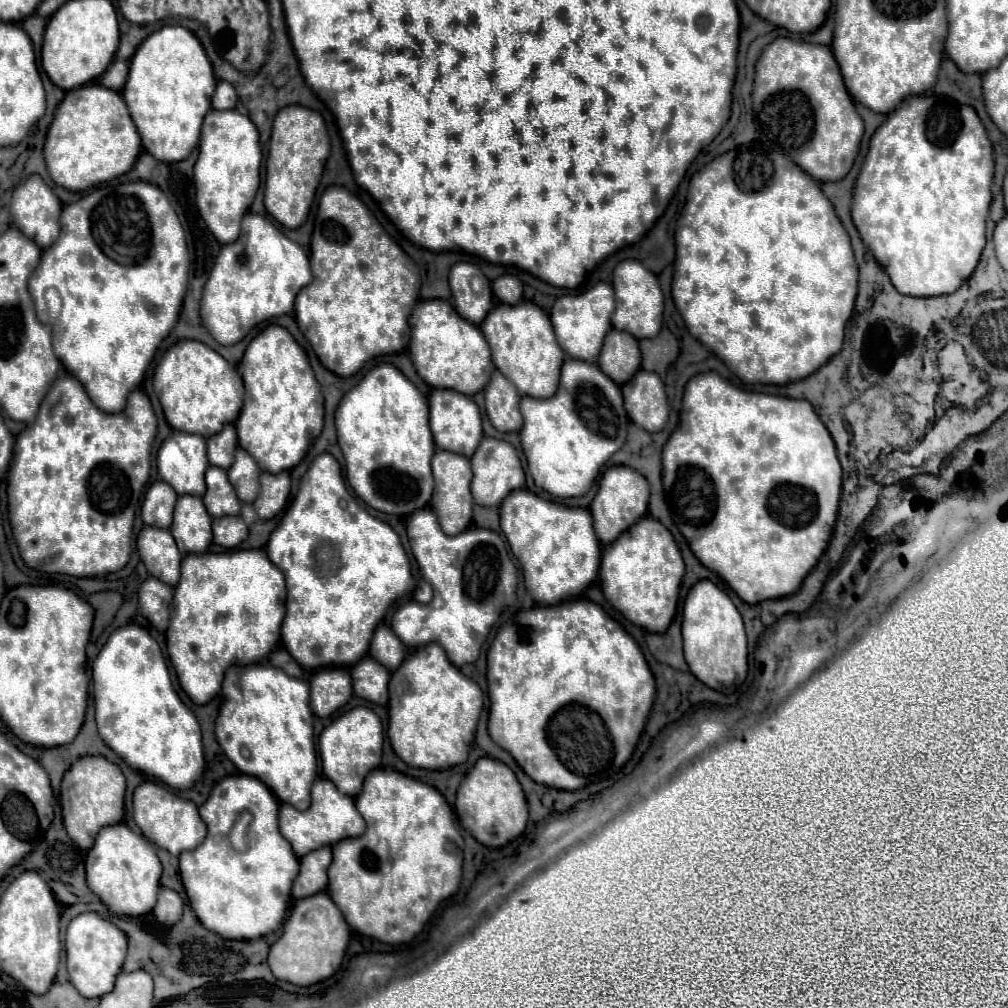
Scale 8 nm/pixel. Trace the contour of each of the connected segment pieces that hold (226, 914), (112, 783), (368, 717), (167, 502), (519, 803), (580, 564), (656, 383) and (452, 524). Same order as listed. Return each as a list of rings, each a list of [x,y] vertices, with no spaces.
[[[229,775],[213,787],[209,799],[199,807],[199,813],[207,825],[207,837],[197,849],[179,855],[179,875],[187,899],[201,925],[225,939],[245,941],[277,931],[287,913],[287,903],[291,897],[293,877],[297,877],[299,859],[277,829],[279,803],[275,795],[269,791],[265,783],[257,781],[257,777]]]
[[[81,757],[63,777],[61,783],[61,807],[63,825],[69,837],[81,847],[91,849],[95,835],[105,825],[121,823],[125,801],[125,777],[121,769],[105,757]]]
[[[355,707],[337,717],[319,737],[319,753],[323,761],[323,773],[331,779],[341,793],[355,797],[361,791],[363,779],[369,771],[379,767],[383,755],[383,725],[381,719],[367,707]]]
[[[155,481],[143,499],[141,517],[145,525],[163,527],[169,529],[173,523],[173,505],[177,501],[177,493],[173,493],[171,485],[165,485],[165,481]]]
[[[481,757],[465,777],[457,791],[455,811],[461,827],[491,849],[499,849],[519,837],[525,831],[529,817],[527,801],[515,773],[505,763],[491,757]]]
[[[527,489],[513,491],[501,505],[501,530],[510,549],[517,557],[523,575],[523,581],[531,597],[541,605],[555,605],[563,599],[581,595],[597,577],[601,547],[593,529],[593,519],[587,509],[565,507],[547,499],[537,497]]]
[[[641,369],[629,383],[623,385],[623,397],[629,417],[641,429],[655,433],[665,427],[669,407],[663,381],[657,377],[657,373]]]
[[[435,451],[433,455],[433,477],[435,477],[435,493],[431,499],[431,507],[439,517],[439,525],[447,535],[457,535],[471,525],[471,509],[473,497],[469,489],[469,481],[473,479],[473,471],[467,457],[449,451]]]

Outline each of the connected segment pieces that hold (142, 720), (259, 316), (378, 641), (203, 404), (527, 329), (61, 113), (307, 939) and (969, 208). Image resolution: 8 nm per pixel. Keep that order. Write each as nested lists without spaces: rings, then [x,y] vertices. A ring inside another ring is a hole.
[[[129,623],[111,633],[105,647],[95,657],[93,665],[93,697],[99,735],[131,769],[153,775],[173,789],[189,789],[205,770],[201,729],[195,715],[181,703],[169,677],[169,669],[157,641],[139,625]]]
[[[247,213],[241,223],[241,237],[217,255],[215,267],[205,283],[201,319],[213,339],[221,345],[241,341],[255,325],[293,313],[297,293],[313,281],[307,253],[287,239],[267,217]]]
[[[379,625],[373,635],[369,655],[381,665],[385,665],[389,671],[395,671],[405,657],[405,647],[401,645],[399,637],[389,627]]]
[[[201,341],[175,343],[155,367],[153,387],[169,425],[201,437],[219,433],[225,423],[235,423],[243,405],[244,386],[237,369]]]
[[[521,301],[517,305],[501,303],[489,311],[481,323],[481,331],[489,341],[495,367],[515,383],[521,395],[551,397],[555,393],[565,355],[557,345],[553,325],[541,307],[531,301]]]
[[[83,85],[59,103],[47,131],[45,161],[51,179],[69,191],[87,191],[127,173],[141,153],[141,139],[123,97],[103,85]]]
[[[317,893],[305,899],[295,901],[289,919],[283,925],[283,935],[269,951],[269,967],[273,975],[281,981],[289,981],[293,985],[309,987],[319,981],[329,979],[341,965],[347,943],[349,943],[349,925],[341,917],[337,905],[333,905],[327,893]]]
[[[907,97],[873,133],[869,153],[855,183],[851,217],[895,289],[911,297],[953,293],[975,271],[985,247],[985,221],[991,205],[993,147],[975,109],[949,97]]]

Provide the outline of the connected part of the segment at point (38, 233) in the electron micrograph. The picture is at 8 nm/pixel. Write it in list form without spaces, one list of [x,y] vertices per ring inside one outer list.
[[[31,175],[27,181],[23,181],[19,187],[13,191],[11,199],[11,219],[17,229],[21,229],[31,241],[35,241],[41,249],[53,245],[57,241],[57,233],[61,231],[59,225],[59,215],[61,215],[61,201],[53,193],[53,189],[43,181],[41,175]]]

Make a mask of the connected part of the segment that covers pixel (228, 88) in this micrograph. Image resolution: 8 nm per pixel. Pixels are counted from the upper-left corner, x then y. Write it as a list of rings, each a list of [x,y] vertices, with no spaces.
[[[219,81],[215,95],[213,95],[213,107],[215,109],[235,109],[237,105],[237,91],[231,83]]]

